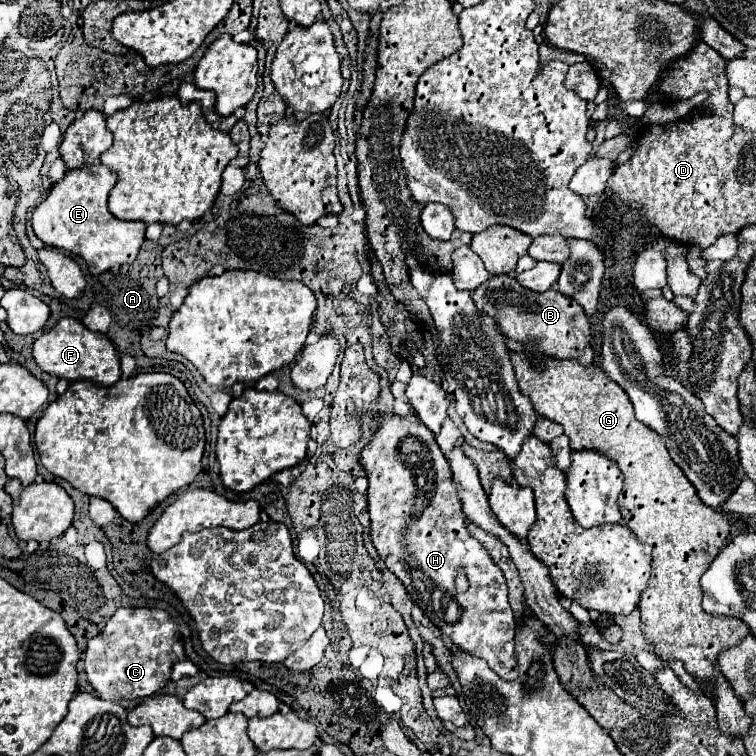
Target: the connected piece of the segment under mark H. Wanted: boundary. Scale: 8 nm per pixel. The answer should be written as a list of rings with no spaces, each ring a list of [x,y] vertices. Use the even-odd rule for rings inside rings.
[[[383,416],[379,430],[361,452],[361,464],[369,480],[367,510],[371,518],[371,540],[381,560],[405,584],[409,596],[425,612],[425,616],[445,636],[449,636],[455,646],[483,658],[489,668],[503,680],[515,680],[519,674],[515,658],[517,622],[507,600],[507,580],[501,568],[491,558],[489,550],[467,530],[467,518],[453,482],[451,466],[443,456],[441,448],[437,446],[435,436],[417,418]],[[461,568],[469,578],[469,590],[465,594],[459,594],[453,582],[457,570]]]

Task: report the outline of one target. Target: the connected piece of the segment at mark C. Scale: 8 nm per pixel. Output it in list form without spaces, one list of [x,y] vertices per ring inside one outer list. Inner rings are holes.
[[[119,608],[115,616],[107,622],[107,626],[89,640],[85,650],[85,674],[95,694],[109,702],[121,700],[139,700],[159,692],[167,682],[177,656],[173,652],[173,644],[179,640],[179,626],[171,618],[169,612],[161,608]]]

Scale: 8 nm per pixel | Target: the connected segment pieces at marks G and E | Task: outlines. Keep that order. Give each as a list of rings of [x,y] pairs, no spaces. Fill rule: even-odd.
[[[511,352],[511,364],[517,376],[519,390],[521,394],[531,398],[535,412],[565,428],[565,434],[571,440],[571,450],[577,450],[577,452],[593,450],[601,454],[605,452],[607,458],[617,462],[619,470],[625,476],[623,496],[619,496],[619,508],[621,508],[625,526],[639,540],[647,540],[653,548],[651,578],[647,582],[647,588],[641,592],[641,600],[639,600],[645,636],[653,642],[655,652],[661,656],[661,660],[665,662],[681,660],[689,674],[697,678],[705,678],[705,676],[711,678],[711,666],[717,654],[729,646],[739,644],[749,632],[743,620],[737,620],[731,616],[713,616],[713,614],[707,614],[701,606],[703,590],[699,580],[719,552],[721,530],[731,530],[731,522],[719,512],[715,512],[711,506],[703,504],[693,484],[685,478],[683,470],[671,460],[661,436],[657,436],[649,426],[645,426],[635,418],[633,404],[627,392],[617,382],[609,380],[603,368],[599,366],[585,368],[575,360],[555,360],[549,356],[541,358],[535,364],[533,362],[535,360],[529,358],[527,352]]]
[[[101,162],[67,170],[67,174],[51,188],[49,196],[35,208],[31,218],[37,238],[47,246],[81,256],[93,276],[103,274],[113,266],[133,264],[145,242],[143,222],[121,222],[107,208],[109,180],[115,178],[117,176]]]

